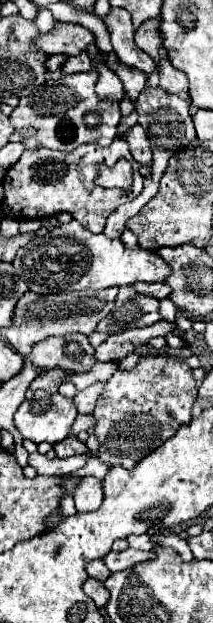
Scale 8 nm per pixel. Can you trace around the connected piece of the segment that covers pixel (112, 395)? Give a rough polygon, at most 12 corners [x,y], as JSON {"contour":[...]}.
{"contour":[[185,362],[115,372],[95,406],[97,458],[133,468],[191,422]]}

